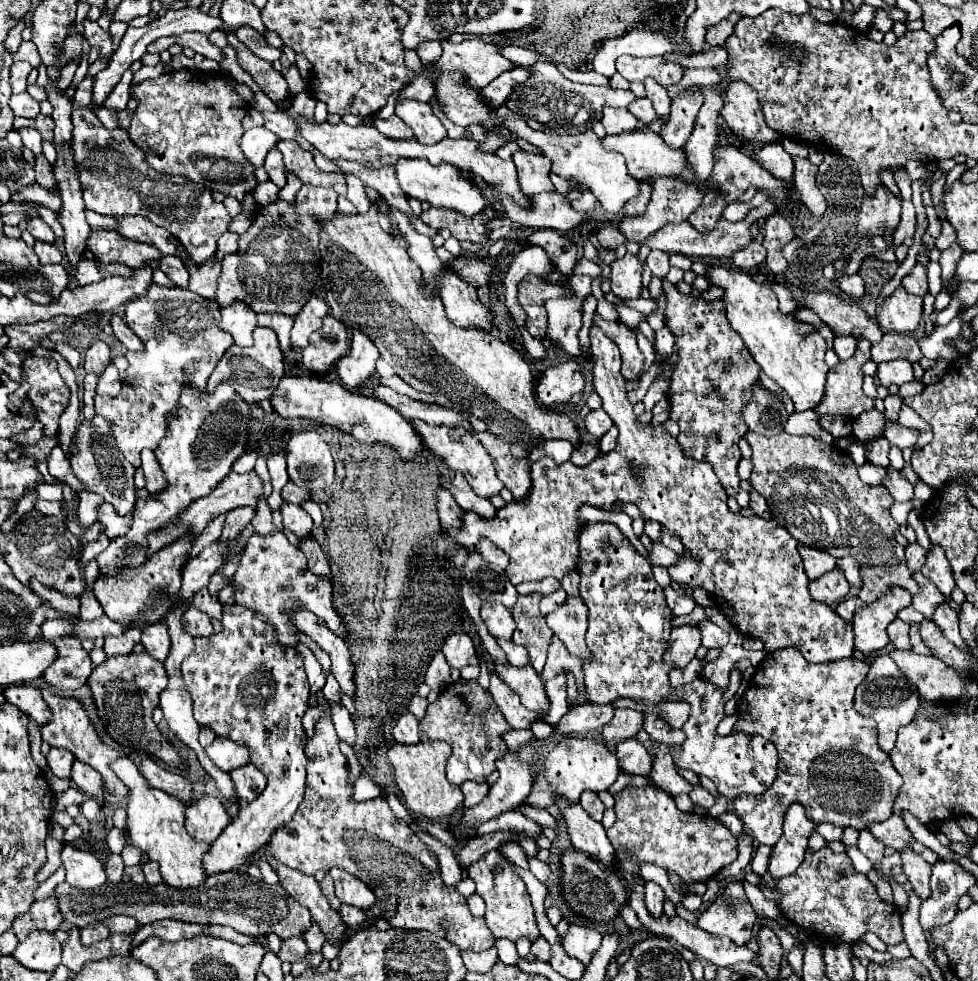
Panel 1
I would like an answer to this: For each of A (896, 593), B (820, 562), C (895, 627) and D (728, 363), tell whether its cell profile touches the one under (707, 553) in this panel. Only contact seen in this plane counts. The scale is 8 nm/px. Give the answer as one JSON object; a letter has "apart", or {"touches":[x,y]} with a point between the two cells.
{"A":{"touches":[853,635]},"B":{"touches":[802,562]},"C":"apart","D":{"touches":[705,462]}}

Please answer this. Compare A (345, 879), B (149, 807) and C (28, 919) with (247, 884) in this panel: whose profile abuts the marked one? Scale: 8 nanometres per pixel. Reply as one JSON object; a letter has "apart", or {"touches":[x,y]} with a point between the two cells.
{"A":"apart","B":{"touches":[183,887]},"C":{"touches":[59,906]}}

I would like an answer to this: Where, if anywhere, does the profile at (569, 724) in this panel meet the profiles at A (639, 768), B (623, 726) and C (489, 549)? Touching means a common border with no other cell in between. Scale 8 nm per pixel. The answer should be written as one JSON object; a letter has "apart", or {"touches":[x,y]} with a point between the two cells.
{"A":"apart","B":{"touches":[608,720]},"C":"apart"}

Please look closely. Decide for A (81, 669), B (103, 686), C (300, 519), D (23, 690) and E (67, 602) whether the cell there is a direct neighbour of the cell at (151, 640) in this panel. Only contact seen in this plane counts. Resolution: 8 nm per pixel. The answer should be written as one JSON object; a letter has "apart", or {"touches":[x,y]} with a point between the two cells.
{"A":"apart","B":{"touches":[153,657]},"C":"apart","D":"apart","E":"apart"}

